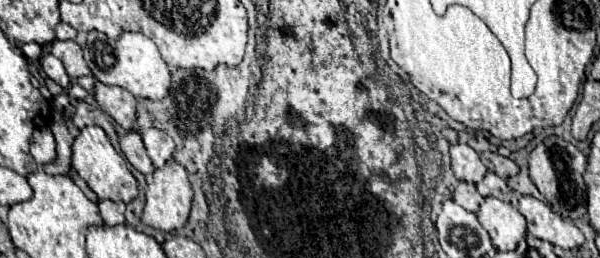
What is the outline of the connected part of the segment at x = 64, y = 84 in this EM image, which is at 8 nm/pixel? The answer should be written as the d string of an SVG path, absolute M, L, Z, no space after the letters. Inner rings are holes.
M45 54L43 60L41 60L41 66L43 66L45 74L47 74L55 84L59 84L61 88L69 88L71 80L69 80L69 76L67 76L61 60L57 60L53 54Z

